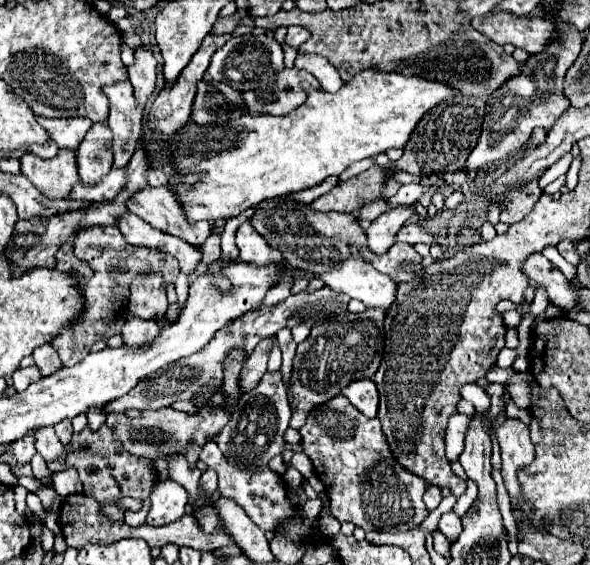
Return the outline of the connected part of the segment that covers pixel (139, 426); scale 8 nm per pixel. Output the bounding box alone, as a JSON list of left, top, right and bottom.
[106,357,242,459]

